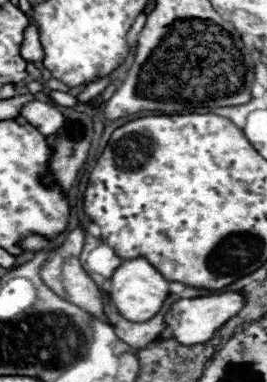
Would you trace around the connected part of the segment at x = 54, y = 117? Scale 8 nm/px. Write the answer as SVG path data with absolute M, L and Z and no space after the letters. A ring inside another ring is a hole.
M32 101L22 109L22 117L34 125L42 135L54 135L60 125L64 125L64 115L60 113L58 105L44 103L44 101Z

